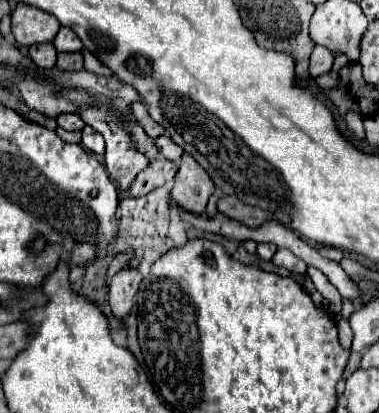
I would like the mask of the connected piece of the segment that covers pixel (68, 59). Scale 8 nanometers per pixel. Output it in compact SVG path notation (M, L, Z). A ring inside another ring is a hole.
M60 53L56 67L62 71L80 71L82 69L82 53Z

